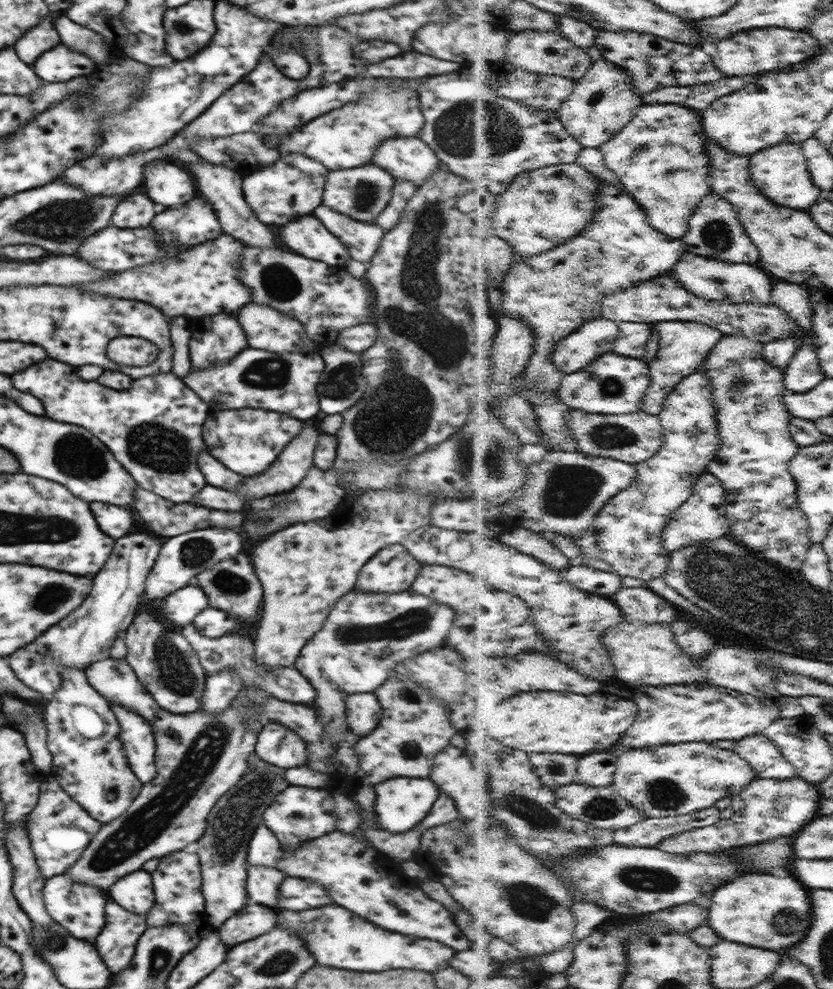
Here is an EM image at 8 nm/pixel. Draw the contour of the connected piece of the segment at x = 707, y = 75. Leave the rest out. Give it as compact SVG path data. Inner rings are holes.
M600 30L596 47L602 52L603 58L629 70L643 98L650 94L650 91L654 92L665 86L674 84L696 86L697 84L719 82L727 76L721 68L715 65L716 61L706 47L684 44L644 32Z

